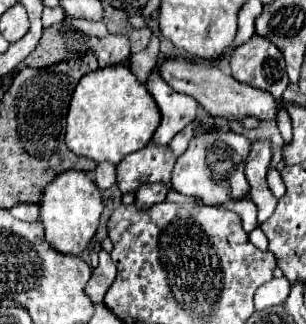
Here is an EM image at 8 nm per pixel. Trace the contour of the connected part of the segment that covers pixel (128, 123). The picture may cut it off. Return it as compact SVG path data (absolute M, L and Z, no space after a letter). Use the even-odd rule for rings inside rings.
M119 64L95 70L81 78L67 112L65 144L77 156L119 164L127 154L137 152L151 140L155 126L159 126L159 108L155 106L155 100L129 66Z

